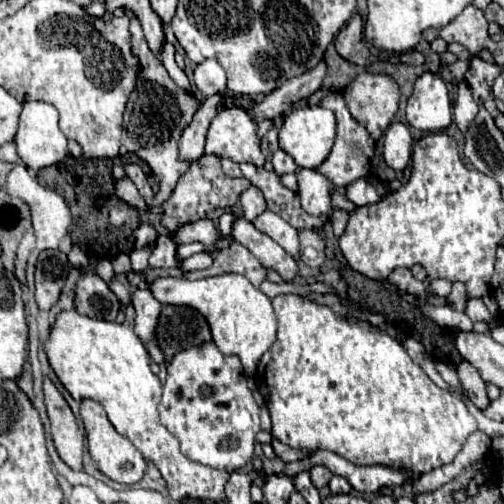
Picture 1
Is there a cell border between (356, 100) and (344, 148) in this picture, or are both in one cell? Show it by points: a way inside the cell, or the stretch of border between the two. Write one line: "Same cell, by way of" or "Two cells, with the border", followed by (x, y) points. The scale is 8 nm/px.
Two cells, with the border (342, 92), (347, 102), (349, 113), (367, 129), (369, 135), (378, 143)

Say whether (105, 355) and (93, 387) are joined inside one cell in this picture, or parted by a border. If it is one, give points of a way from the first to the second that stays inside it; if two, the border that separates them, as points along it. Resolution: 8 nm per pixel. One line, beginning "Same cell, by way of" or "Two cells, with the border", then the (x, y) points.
Same cell, by way of (103, 381)

